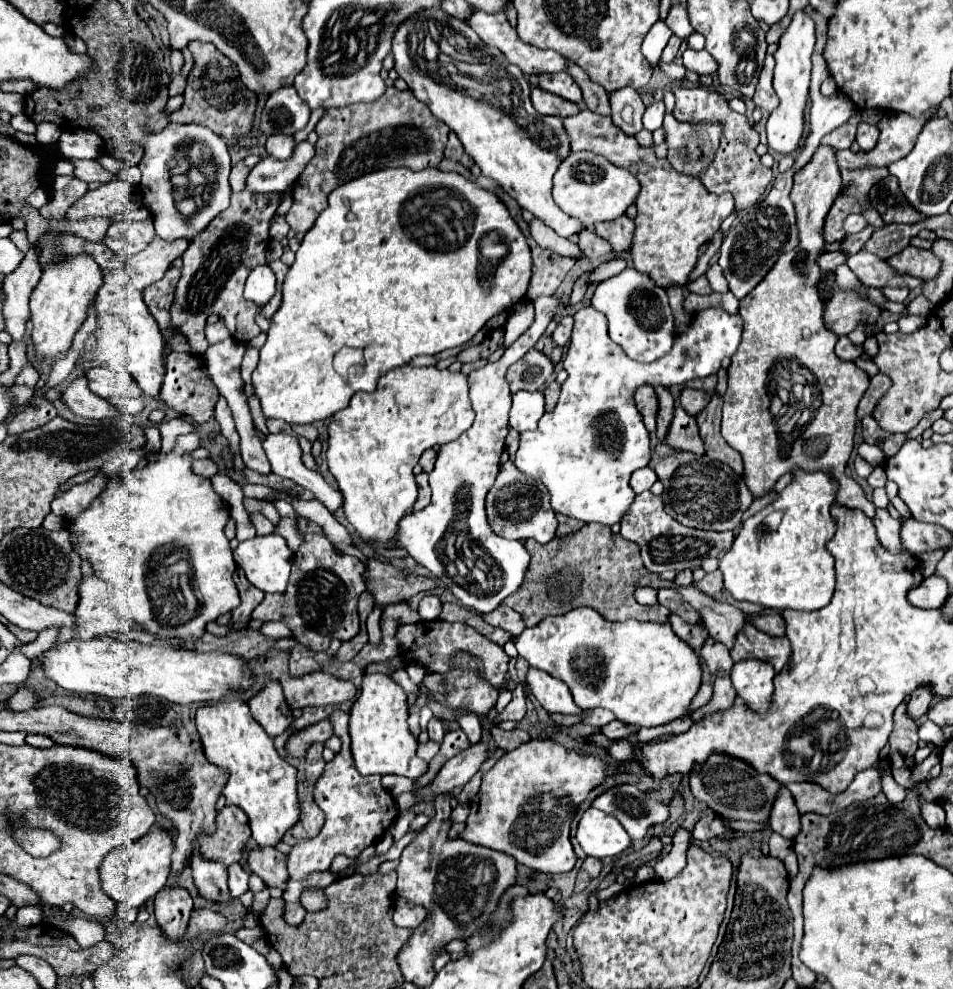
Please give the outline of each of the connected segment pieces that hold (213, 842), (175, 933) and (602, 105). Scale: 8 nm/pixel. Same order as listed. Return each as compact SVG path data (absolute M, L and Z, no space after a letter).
M223 807L217 813L217 831L211 837L199 837L199 853L205 859L221 861L225 867L239 863L251 837L249 821L239 807Z
M183 887L161 889L161 893L155 897L155 919L163 935L179 941L187 931L191 909L193 899Z
M571 63L571 69L569 69L569 75L577 81L577 85L581 87L583 91L583 101L585 101L585 107L599 113L599 115L611 115L611 107L609 107L609 97L605 93L605 89L597 83L591 81L591 77L575 63Z

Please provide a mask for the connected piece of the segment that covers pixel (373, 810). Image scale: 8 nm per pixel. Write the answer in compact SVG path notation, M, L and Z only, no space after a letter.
M345 735L345 739L341 739L343 747L341 751L335 755L335 759L331 763L325 765L323 775L317 779L315 789L313 789L313 799L317 803L317 807L325 813L325 825L319 833L319 837L315 839L305 839L299 845L293 847L289 859L289 875L293 881L305 881L311 873L323 873L331 869L331 863L337 855L347 855L347 857L357 857L365 847L373 845L375 841L379 841L379 837L383 837L383 833L391 827L391 823L395 823L399 809L395 807L395 801L391 797L391 793L387 789L381 787L381 777L379 775L371 775L371 777L363 777L357 769L355 763L351 761L351 739L349 735Z

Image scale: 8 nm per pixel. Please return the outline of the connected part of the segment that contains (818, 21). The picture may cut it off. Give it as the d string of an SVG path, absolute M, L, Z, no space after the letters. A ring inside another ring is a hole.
M811 5L805 7L805 11L813 17L813 21L817 25L817 45L815 45L815 51L823 51L825 41L827 41L827 19L823 19L819 13L815 13L815 9L811 9Z

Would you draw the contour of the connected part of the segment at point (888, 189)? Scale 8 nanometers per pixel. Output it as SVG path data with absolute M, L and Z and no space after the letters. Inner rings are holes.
M891 175L881 179L877 185L873 185L869 191L869 197L885 223L909 223L911 225L911 223L919 223L927 219L917 209L911 209L911 205L907 205L907 199L899 191L899 183Z

